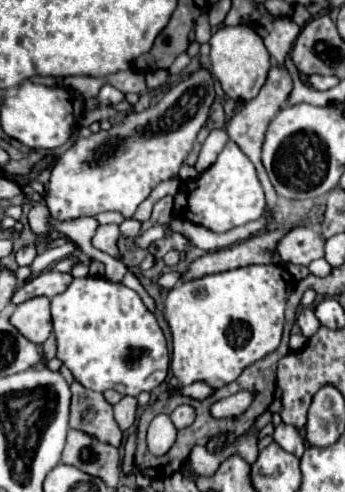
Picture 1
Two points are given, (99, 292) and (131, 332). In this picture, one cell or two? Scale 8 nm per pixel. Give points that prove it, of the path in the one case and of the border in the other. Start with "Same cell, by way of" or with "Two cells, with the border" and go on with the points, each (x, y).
Same cell, by way of (110, 314), (122, 321)

